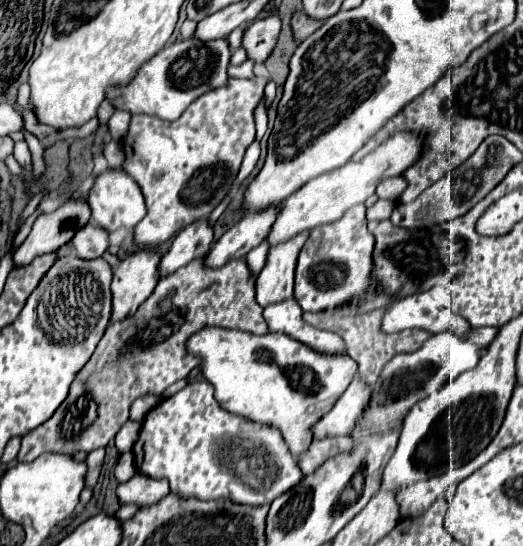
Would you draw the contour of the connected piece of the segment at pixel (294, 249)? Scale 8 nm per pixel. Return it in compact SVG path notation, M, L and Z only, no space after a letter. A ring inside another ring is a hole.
M302 232L302 236L294 236L294 240L270 248L266 266L256 280L256 300L262 308L278 304L286 298L294 298L296 258L306 238L308 232Z

